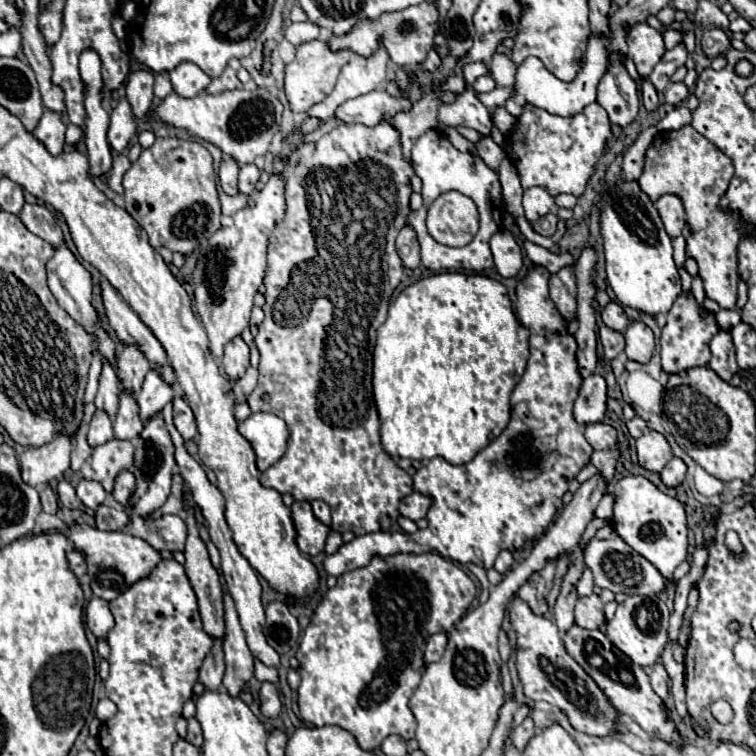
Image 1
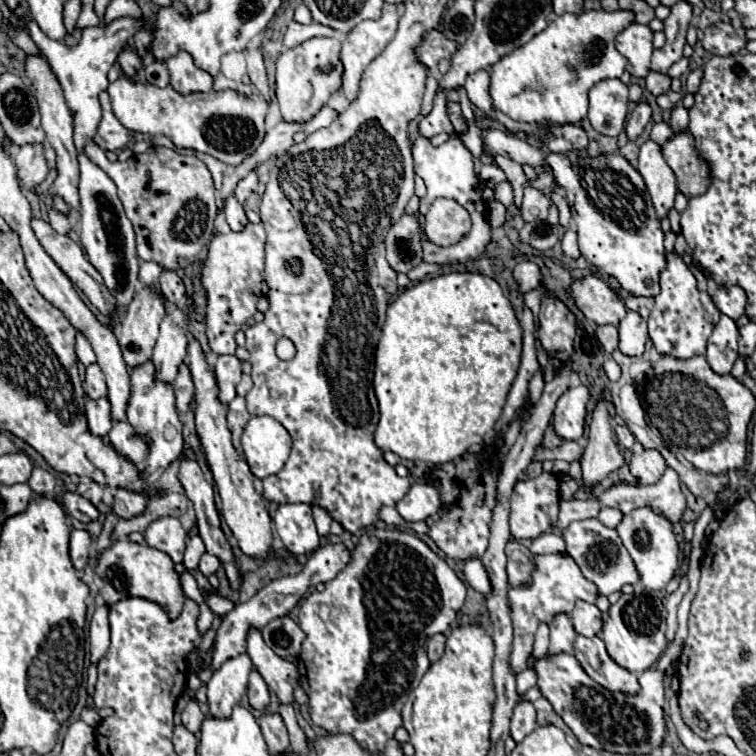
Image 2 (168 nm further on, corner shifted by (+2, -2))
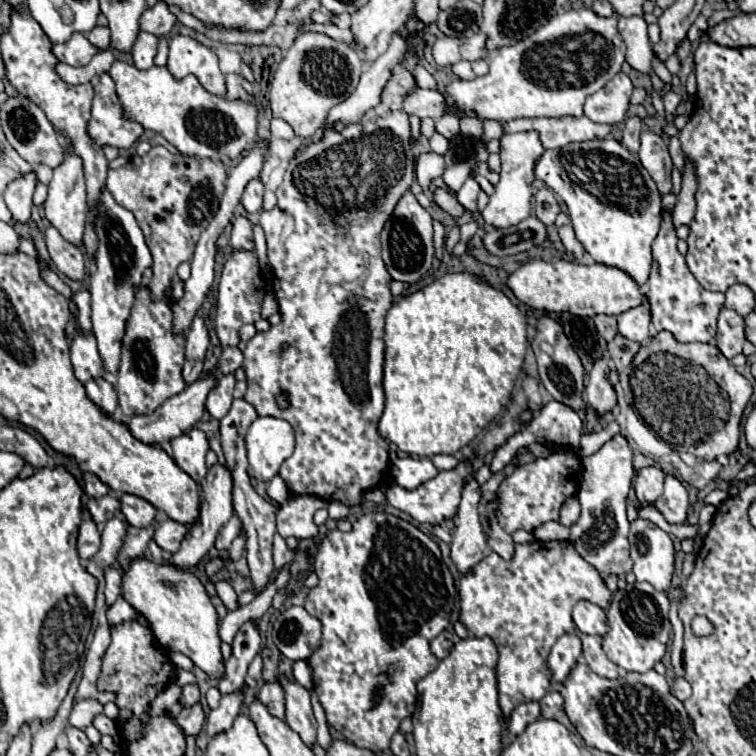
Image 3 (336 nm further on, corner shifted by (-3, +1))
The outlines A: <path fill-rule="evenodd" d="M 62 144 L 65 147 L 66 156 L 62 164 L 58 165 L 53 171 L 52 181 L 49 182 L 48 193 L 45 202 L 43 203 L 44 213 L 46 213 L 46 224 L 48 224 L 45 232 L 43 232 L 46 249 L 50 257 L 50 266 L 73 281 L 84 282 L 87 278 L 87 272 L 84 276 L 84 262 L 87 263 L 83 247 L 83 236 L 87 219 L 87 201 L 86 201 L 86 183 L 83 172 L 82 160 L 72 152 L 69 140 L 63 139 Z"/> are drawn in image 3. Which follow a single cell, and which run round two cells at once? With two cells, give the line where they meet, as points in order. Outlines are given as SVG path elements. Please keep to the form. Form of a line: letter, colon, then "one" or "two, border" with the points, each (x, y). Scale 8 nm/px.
A: two, border (48, 225), (50, 224), (67, 241), (81, 248)

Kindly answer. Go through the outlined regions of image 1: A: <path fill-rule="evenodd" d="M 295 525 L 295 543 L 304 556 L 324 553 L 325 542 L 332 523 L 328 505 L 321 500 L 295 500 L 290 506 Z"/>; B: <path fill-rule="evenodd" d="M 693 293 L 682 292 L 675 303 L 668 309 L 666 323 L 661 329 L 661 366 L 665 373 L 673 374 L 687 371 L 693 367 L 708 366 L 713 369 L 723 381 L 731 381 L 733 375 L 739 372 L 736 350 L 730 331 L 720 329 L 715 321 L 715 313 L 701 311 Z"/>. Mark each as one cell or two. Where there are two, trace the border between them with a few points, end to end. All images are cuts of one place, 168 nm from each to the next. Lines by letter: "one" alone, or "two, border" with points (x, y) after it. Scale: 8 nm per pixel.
A: two, border (311, 501), (310, 505), (314, 515), (329, 527)
B: two, border (720, 329), (710, 339), (708, 344), (710, 351), (710, 355), (707, 358), (708, 365)

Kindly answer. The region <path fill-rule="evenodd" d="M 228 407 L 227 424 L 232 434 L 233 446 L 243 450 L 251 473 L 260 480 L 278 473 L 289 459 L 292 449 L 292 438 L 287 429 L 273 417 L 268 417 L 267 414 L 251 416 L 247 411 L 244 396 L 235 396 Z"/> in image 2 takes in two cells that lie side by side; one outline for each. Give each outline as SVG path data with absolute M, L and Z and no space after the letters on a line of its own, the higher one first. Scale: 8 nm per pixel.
M235 396L228 404L227 424L232 434L233 446L241 448L241 437L245 426L249 422L251 414L247 411L244 396Z
M267 414L250 417L240 441L251 473L260 480L278 473L292 449L287 429Z

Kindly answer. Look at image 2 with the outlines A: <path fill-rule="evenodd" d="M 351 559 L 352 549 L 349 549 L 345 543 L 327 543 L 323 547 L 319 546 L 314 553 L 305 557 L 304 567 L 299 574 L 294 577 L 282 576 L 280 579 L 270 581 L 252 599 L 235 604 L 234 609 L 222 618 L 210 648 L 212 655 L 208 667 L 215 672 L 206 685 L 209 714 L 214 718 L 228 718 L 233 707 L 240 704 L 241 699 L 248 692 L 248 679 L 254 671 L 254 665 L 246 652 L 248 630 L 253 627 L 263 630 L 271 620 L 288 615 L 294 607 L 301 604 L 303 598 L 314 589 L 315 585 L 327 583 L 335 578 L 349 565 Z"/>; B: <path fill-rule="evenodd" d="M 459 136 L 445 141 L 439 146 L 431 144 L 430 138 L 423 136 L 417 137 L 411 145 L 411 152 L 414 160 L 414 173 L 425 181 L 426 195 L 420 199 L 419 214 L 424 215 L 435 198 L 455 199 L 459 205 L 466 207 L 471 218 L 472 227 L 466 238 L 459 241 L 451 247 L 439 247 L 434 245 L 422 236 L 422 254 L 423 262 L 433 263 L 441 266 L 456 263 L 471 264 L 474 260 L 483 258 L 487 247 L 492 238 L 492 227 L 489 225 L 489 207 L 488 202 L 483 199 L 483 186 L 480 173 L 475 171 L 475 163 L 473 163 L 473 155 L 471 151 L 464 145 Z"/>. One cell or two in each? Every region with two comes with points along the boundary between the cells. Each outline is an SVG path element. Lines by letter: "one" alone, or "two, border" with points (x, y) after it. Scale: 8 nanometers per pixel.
A: two, border (245, 652), (240, 652), (228, 658), (215, 671)
B: one

